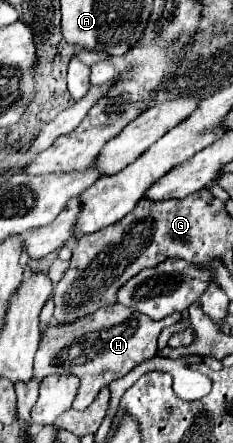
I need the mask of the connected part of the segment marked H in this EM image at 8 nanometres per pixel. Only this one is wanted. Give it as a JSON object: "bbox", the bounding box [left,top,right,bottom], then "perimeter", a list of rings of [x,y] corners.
{"bbox":[17,304,181,424],"perimeter":[[[109,304],[85,318],[79,318],[75,322],[65,324],[51,324],[43,334],[39,342],[39,350],[35,354],[35,366],[33,366],[33,378],[29,382],[17,382],[17,412],[19,416],[31,424],[29,410],[37,400],[37,388],[43,376],[51,374],[73,374],[79,378],[79,390],[72,407],[76,410],[85,410],[97,392],[103,386],[109,386],[109,382],[123,378],[131,368],[141,364],[143,360],[149,360],[157,352],[157,336],[163,328],[175,324],[181,318],[181,314],[171,314],[169,318],[163,318],[159,322],[151,320],[145,314],[137,314],[137,310],[129,310],[121,304]]]}

